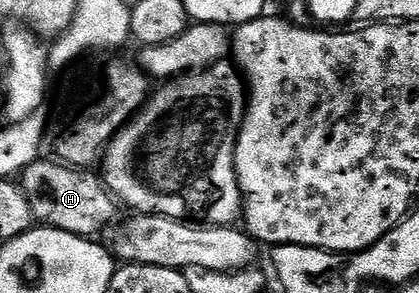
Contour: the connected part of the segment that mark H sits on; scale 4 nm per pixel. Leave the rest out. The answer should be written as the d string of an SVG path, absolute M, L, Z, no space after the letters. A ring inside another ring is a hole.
M40 160L29 164L23 169L21 175L21 185L31 205L34 221L43 226L51 226L54 230L64 230L70 234L77 234L80 238L94 239L96 236L99 236L95 234L101 233L115 218L117 202L111 191L103 185L98 173L87 174L91 172L84 172L79 168L65 166L58 160L50 161Z

